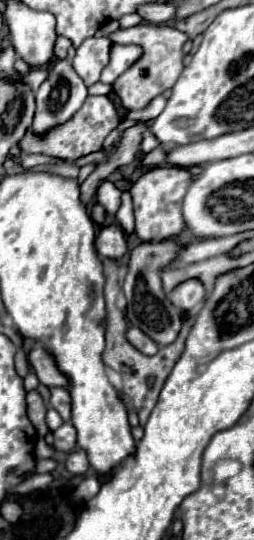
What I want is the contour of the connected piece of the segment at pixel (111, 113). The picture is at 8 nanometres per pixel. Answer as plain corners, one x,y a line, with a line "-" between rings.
87,96
85,104
81,106
81,110
69,120
65,122
65,126
59,126
57,130
51,130
49,134
45,134
45,138
37,138
31,130
25,134
25,138
19,142
21,150
25,154
29,152
41,152
41,154
49,154
49,156
57,156
57,158
65,158
65,160
75,160
81,158
89,152
97,152
103,148
103,140
107,138
107,134
117,128
119,124
119,116
117,110
113,106
113,102
107,96

